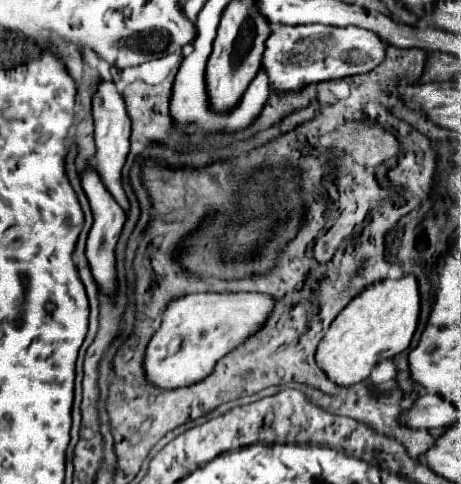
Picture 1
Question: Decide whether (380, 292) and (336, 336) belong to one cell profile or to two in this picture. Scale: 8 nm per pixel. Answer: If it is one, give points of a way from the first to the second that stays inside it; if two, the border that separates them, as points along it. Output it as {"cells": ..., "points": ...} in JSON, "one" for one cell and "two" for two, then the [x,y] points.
{"cells":"one","points":[[360,313]]}

